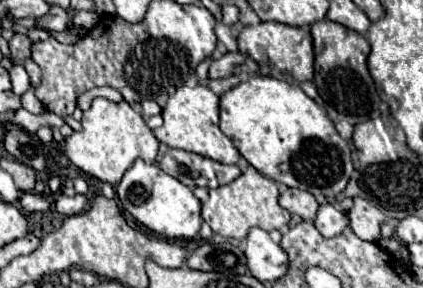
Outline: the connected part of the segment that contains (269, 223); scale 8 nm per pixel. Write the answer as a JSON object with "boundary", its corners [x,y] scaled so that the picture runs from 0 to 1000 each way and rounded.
{"boundary":[[[593,573],[584,580],[579,601],[570,601],[556,628],[522,642],[513,656],[475,656],[466,649],[461,684],[475,698],[475,747],[480,767],[522,823],[532,830],[574,830],[584,823],[593,788],[612,788],[626,802],[645,795],[669,795],[683,774],[683,733],[674,733],[660,705],[660,656],[655,635],[626,608],[617,608],[608,587]]]}

